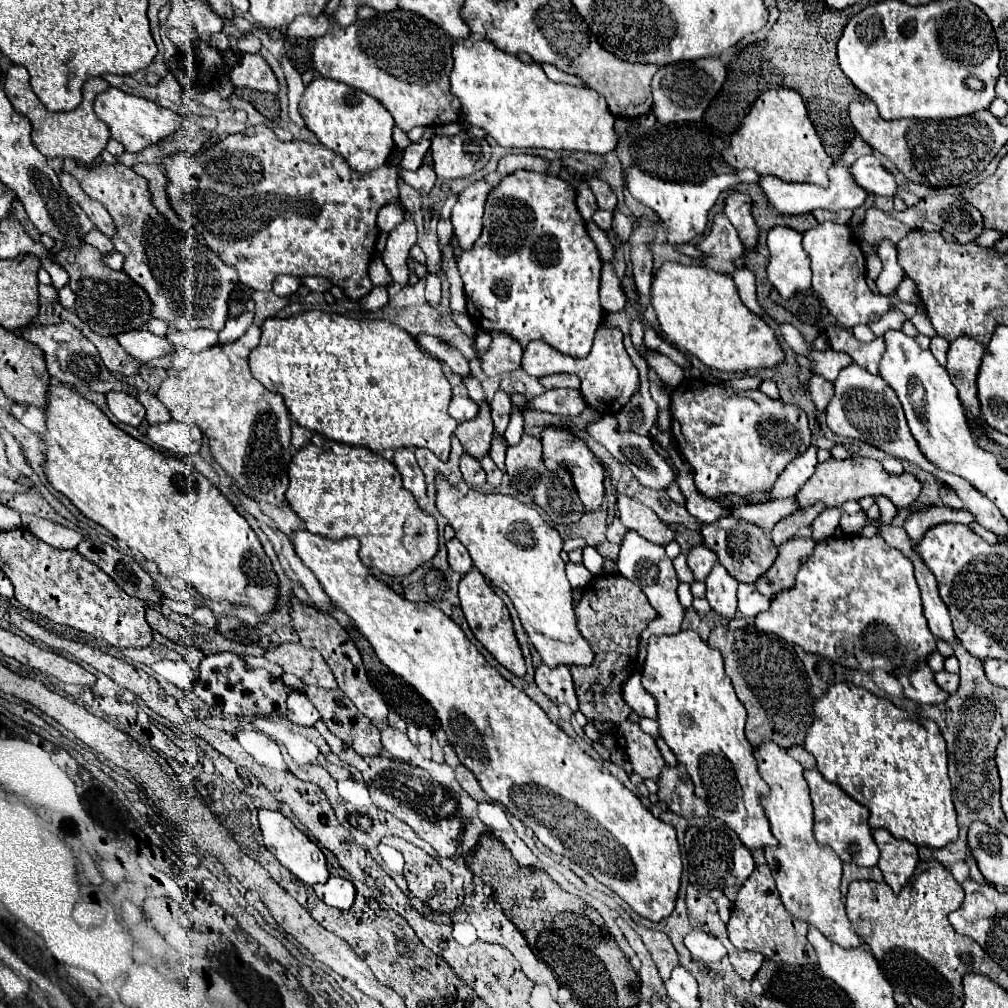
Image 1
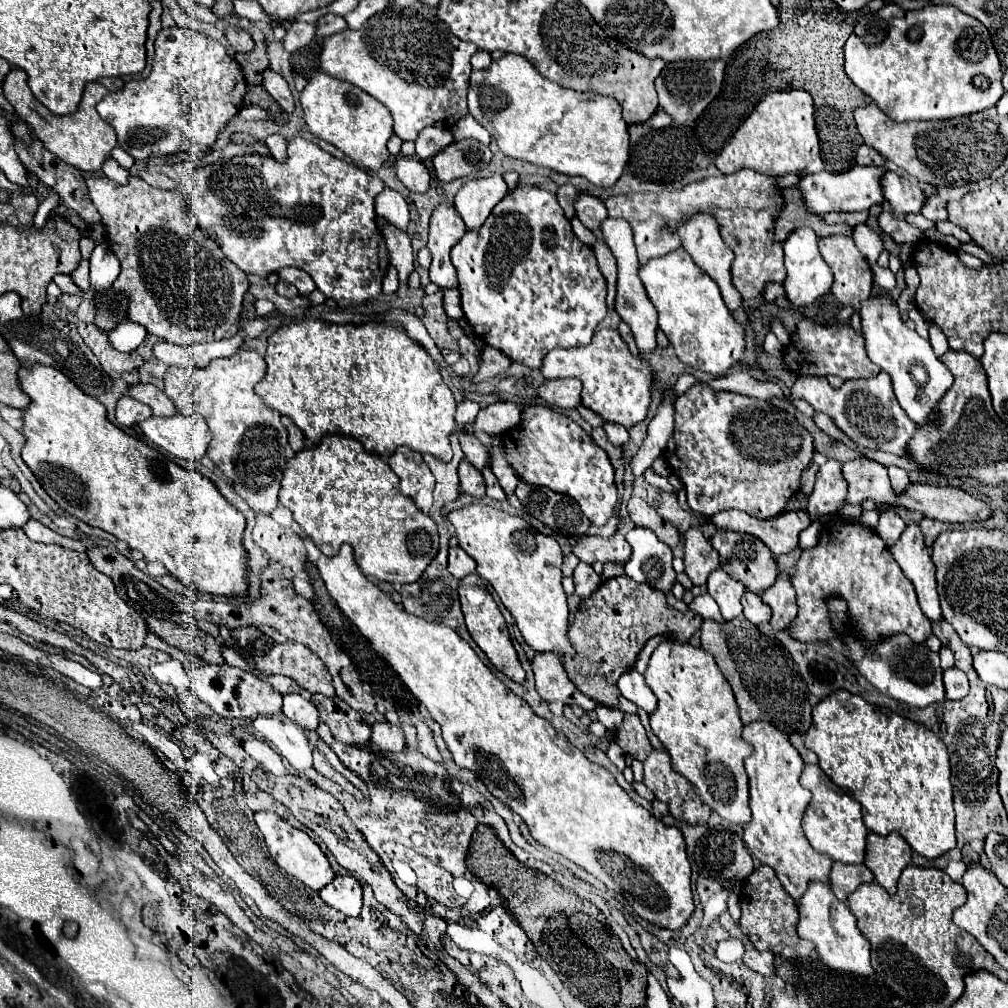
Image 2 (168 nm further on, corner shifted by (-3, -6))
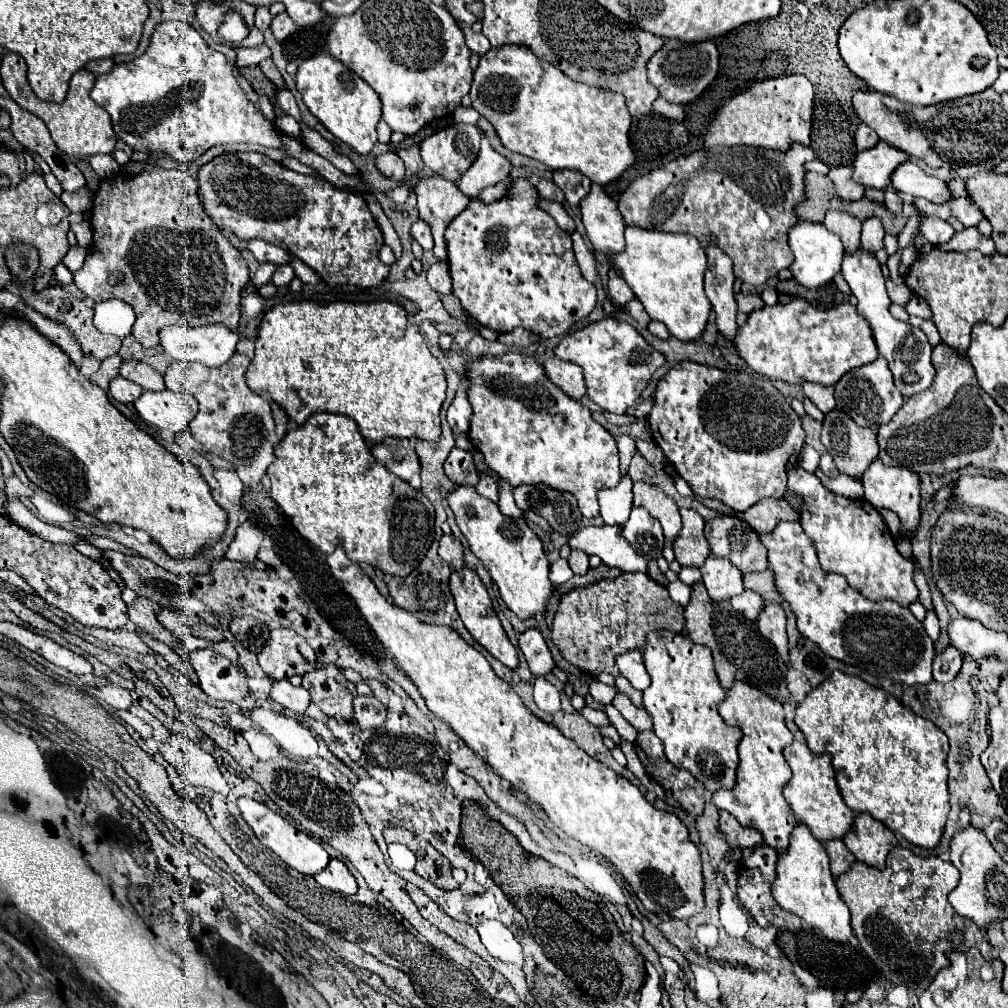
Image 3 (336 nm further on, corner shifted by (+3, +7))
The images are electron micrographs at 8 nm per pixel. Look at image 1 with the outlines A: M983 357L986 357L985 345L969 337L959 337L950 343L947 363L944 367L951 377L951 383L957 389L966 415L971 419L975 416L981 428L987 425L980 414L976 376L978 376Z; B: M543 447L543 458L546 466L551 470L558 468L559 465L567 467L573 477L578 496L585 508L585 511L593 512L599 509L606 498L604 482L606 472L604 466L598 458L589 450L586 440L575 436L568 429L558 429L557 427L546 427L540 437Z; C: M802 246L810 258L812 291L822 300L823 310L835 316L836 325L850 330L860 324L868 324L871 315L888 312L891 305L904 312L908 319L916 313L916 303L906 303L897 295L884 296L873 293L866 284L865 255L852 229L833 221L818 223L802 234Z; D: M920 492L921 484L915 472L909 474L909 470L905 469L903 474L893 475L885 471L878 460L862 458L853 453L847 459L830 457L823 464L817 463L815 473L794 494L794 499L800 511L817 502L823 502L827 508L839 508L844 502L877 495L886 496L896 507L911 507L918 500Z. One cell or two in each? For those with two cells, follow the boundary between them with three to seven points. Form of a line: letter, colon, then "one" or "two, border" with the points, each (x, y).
A: one
B: one
C: one
D: one

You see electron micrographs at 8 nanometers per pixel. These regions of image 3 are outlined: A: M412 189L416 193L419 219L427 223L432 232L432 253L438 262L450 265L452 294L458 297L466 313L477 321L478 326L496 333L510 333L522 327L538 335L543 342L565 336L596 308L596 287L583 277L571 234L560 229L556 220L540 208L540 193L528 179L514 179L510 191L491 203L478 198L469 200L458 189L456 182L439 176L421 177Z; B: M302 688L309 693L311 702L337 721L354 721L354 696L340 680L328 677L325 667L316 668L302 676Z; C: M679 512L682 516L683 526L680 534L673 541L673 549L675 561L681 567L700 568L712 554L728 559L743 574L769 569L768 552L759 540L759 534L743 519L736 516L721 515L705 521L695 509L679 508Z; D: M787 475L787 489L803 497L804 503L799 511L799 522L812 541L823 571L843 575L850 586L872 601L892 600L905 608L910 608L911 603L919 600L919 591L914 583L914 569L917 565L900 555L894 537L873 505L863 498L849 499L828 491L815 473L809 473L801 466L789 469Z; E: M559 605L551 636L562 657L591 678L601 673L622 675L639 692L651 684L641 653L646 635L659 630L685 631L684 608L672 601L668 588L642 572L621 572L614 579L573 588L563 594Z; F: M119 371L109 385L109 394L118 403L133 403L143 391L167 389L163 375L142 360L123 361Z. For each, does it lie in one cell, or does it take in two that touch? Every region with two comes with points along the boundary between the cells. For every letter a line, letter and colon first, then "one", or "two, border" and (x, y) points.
A: two, border (469, 200), (467, 205), (443, 231), (442, 236), (447, 261)
B: one
C: two, border (705, 521), (703, 534), (711, 553)
D: one
E: two, border (640, 649), (633, 648), (624, 651), (614, 658), (614, 664), (619, 673)
F: two, border (119, 375), (135, 382), (143, 390)

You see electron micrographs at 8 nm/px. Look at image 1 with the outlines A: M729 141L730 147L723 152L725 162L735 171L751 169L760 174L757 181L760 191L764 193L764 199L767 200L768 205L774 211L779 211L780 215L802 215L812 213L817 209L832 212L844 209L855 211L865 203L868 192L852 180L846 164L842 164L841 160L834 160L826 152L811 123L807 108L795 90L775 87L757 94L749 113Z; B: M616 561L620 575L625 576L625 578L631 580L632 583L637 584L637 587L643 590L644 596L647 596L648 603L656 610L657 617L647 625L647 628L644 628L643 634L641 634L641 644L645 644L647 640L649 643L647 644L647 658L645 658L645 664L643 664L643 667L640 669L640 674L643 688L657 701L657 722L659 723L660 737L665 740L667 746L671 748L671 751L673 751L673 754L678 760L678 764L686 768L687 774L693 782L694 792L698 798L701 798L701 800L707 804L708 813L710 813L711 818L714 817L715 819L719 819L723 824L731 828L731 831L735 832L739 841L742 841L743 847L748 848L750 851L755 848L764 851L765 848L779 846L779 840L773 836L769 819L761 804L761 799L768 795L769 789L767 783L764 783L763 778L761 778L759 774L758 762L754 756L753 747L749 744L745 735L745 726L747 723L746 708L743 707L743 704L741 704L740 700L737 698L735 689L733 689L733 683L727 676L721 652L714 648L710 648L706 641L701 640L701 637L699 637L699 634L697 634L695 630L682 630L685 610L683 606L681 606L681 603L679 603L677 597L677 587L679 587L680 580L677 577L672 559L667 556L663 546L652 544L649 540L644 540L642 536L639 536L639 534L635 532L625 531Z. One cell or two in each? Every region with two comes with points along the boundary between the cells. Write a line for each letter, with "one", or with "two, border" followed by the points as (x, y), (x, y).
A: two, border (835, 160), (829, 168), (826, 187), (815, 183), (784, 181), (770, 174), (760, 175)
B: two, border (681, 630), (672, 634), (653, 634), (648, 640)

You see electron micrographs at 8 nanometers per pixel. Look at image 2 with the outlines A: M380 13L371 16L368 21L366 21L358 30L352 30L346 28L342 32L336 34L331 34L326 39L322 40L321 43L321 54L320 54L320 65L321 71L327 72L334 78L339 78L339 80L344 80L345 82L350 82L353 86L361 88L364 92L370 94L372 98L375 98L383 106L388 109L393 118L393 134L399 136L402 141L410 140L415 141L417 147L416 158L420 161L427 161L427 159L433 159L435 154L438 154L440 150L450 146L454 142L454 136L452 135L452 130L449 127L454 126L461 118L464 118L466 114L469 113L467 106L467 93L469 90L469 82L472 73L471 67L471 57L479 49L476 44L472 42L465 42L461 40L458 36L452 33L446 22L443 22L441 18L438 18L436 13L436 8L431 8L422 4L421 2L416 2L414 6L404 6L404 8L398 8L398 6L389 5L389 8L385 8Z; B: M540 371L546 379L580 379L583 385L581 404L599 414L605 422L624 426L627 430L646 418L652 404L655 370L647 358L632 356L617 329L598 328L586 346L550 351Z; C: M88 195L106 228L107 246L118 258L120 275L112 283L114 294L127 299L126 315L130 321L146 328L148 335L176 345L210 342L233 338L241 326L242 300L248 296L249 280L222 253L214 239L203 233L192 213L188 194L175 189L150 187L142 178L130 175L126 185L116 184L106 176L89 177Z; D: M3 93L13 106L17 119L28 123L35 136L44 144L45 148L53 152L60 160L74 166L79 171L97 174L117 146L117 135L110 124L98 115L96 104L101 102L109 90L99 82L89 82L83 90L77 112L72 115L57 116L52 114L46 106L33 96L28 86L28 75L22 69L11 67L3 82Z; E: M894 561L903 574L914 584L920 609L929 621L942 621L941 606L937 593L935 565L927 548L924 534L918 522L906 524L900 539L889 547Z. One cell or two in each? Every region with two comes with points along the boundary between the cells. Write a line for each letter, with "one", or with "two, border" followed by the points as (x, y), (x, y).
A: two, border (448, 127), (426, 126), (417, 135), (415, 140)
B: one
C: one
D: one
E: one

